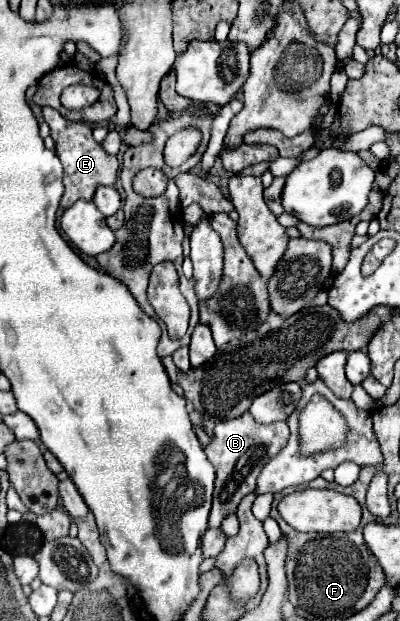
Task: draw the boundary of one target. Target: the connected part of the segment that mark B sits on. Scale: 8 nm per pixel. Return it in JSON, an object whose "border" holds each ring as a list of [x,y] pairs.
{"border":[[[246,412],[234,420],[228,422],[218,422],[214,428],[214,438],[212,442],[204,448],[208,460],[212,462],[212,466],[216,468],[216,488],[214,488],[214,502],[212,502],[212,510],[210,510],[210,520],[208,526],[210,528],[220,528],[222,520],[228,514],[234,514],[240,500],[256,490],[256,478],[260,474],[260,470],[264,468],[264,464],[274,458],[280,448],[284,448],[284,444],[288,442],[290,430],[286,422],[280,424],[256,424],[252,420],[252,416]]]}

